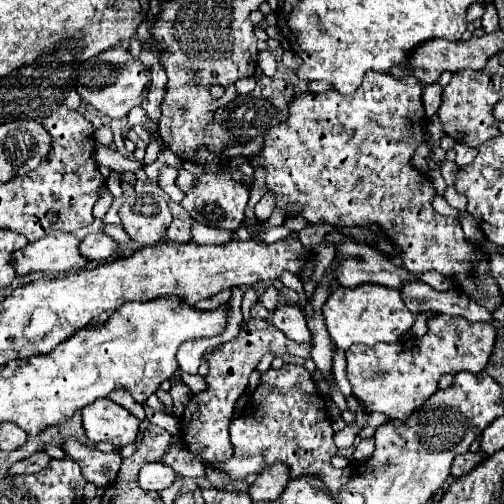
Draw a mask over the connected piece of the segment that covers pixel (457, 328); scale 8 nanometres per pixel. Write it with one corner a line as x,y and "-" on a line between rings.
440,313
428,321
428,333
410,343
350,347
346,351
346,377
352,385
354,397
358,397
368,411
384,413
390,419
404,421
438,389
442,375
484,371
494,349
494,341
494,325
470,323
464,317
450,317

